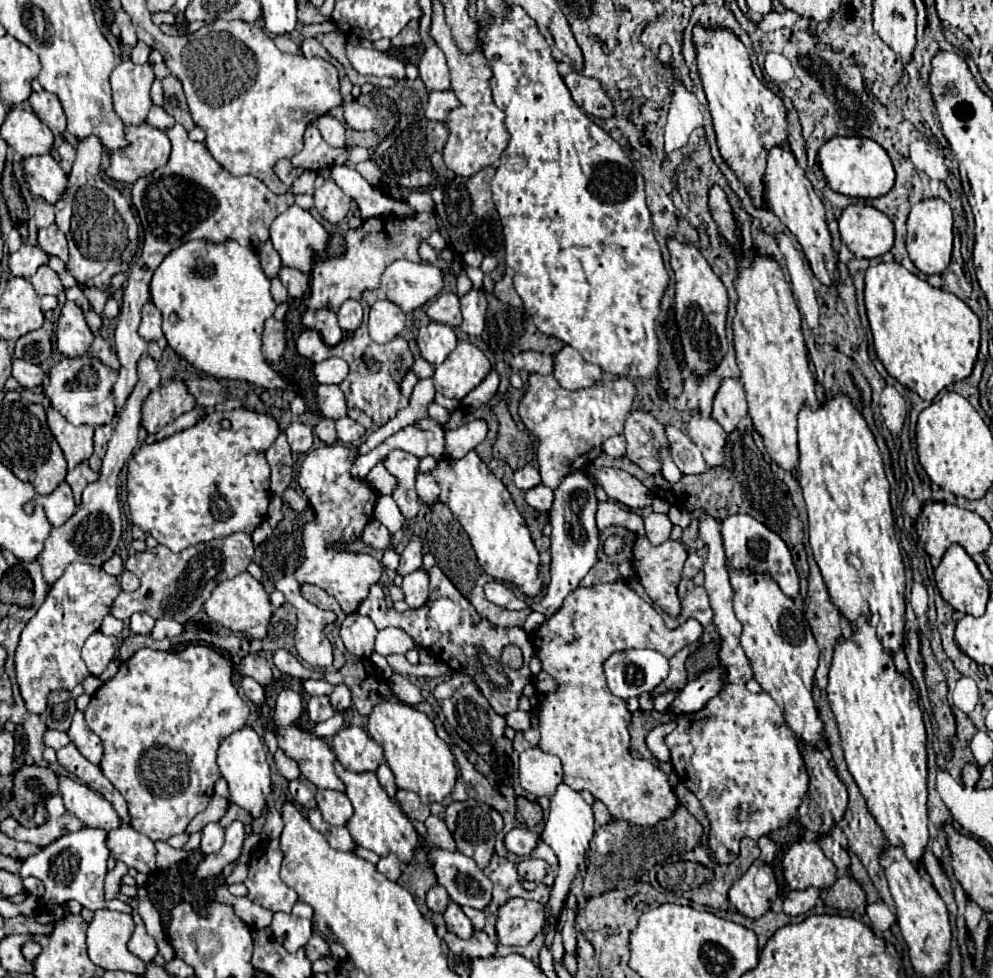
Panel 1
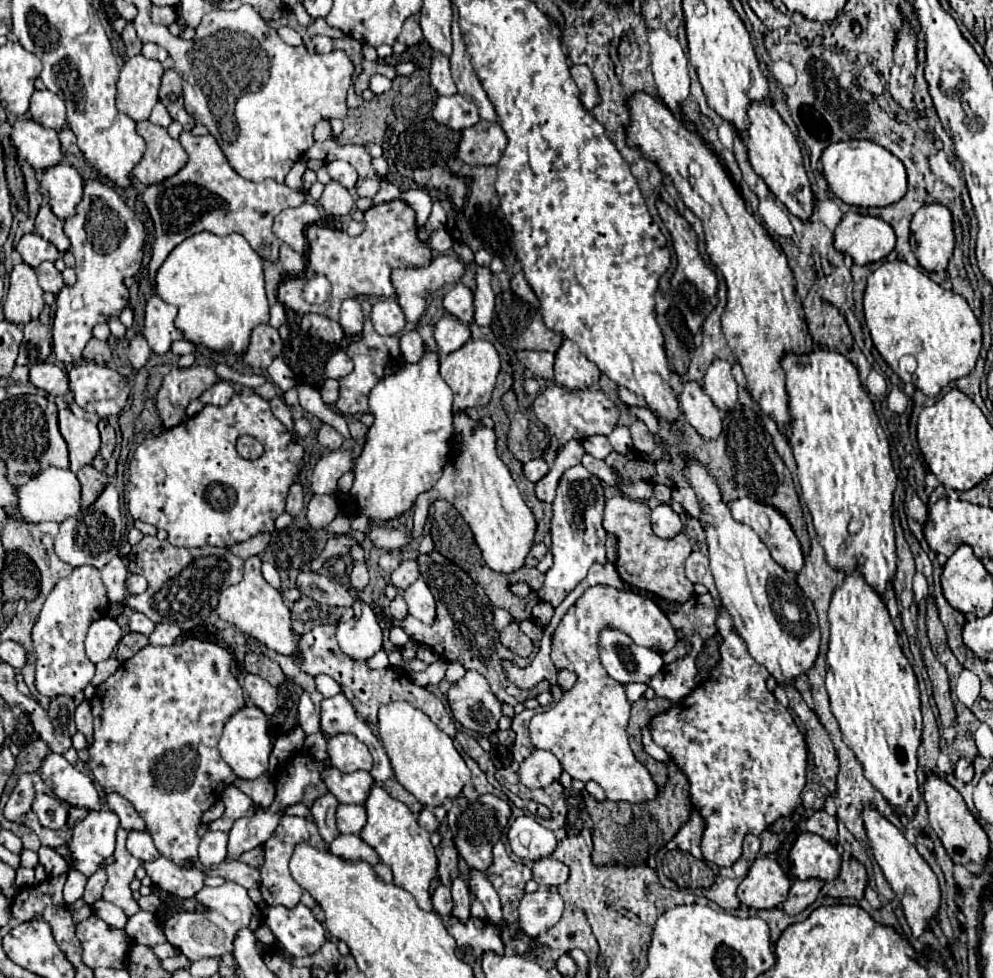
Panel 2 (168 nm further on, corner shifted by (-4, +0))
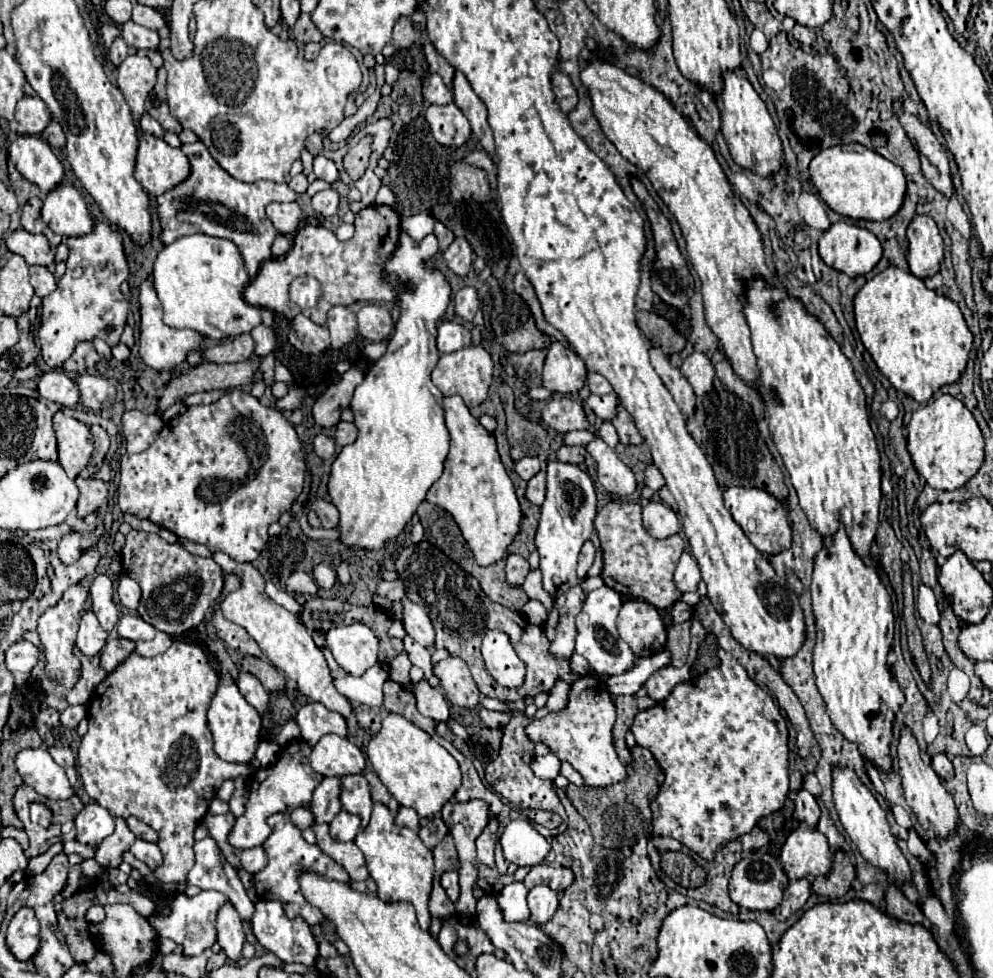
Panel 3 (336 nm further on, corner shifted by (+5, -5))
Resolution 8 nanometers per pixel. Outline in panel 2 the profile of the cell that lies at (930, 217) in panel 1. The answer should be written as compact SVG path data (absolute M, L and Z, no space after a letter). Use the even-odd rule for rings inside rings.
M924 205L910 223L910 245L926 271L946 271L954 251L952 215L944 205Z

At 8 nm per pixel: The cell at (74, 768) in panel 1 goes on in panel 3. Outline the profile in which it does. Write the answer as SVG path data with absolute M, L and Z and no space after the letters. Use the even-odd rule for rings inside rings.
M125 818L125 822L127 822L129 830L131 830L137 838L141 838L141 840L145 840L145 842L157 842L157 834L155 834L155 830L153 830L151 826L139 822L137 818Z

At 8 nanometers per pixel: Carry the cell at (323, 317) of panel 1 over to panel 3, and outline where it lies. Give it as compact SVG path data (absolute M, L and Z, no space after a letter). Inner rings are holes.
M299 314L291 321L288 340L290 344L306 355L319 355L329 348L329 330L311 322L307 316Z

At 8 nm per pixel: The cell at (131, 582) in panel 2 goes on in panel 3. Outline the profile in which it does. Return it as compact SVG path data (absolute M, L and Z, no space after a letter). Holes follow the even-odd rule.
M123 574L119 578L119 584L117 584L117 594L119 594L119 600L121 600L121 604L125 608L135 610L139 598L141 598L141 588L139 588L139 584L133 578L129 578L127 574Z

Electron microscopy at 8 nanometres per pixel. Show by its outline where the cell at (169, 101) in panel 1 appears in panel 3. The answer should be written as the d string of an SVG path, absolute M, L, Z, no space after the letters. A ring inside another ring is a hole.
M161 68L157 72L157 84L153 88L153 92L147 98L147 112L169 132L179 134L183 128L181 124L169 114L169 106L167 106L167 96L165 96L165 84L167 84L167 70Z

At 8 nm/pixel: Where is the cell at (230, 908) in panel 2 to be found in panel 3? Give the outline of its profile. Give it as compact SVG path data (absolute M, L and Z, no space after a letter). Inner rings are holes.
M207 890L207 892L199 892L197 896L187 896L183 892L175 894L173 902L171 902L171 914L169 916L151 916L149 924L153 926L153 930L157 932L157 936L169 938L175 944L179 944L183 948L185 956L199 956L203 950L211 948L217 940L217 914L219 910L227 904L229 900L225 898L225 894L215 892L215 890Z

